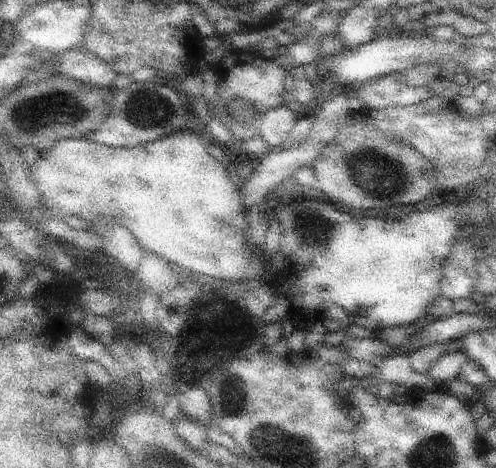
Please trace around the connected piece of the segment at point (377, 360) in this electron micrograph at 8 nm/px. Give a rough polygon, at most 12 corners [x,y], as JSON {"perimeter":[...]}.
{"perimeter":[[343,338],[341,346],[355,360],[375,368],[393,356],[387,342]]}

